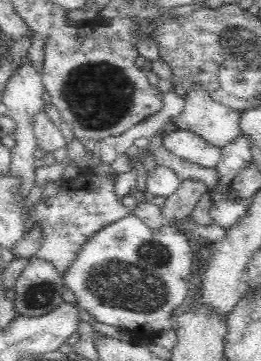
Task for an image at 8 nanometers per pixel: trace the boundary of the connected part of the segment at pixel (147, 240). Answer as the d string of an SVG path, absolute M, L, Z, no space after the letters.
M131 213L130 215L123 216L122 219L111 223L104 230L98 231L89 241L85 244L84 249L78 255L76 262L69 267L68 270L62 275L64 285L68 286L72 292L74 292L75 300L80 304L82 309L92 314L96 321L104 323L104 325L114 325L114 327L122 327L122 329L128 329L128 331L140 331L140 333L146 333L146 335L154 335L156 331L161 334L168 331L172 327L172 311L177 307L180 307L186 299L186 295L189 294L189 287L191 286L190 279L190 264L193 262L191 258L191 247L189 242L186 241L185 235L175 230L166 219L163 219L162 227L160 229L150 229L146 227L146 224Z

